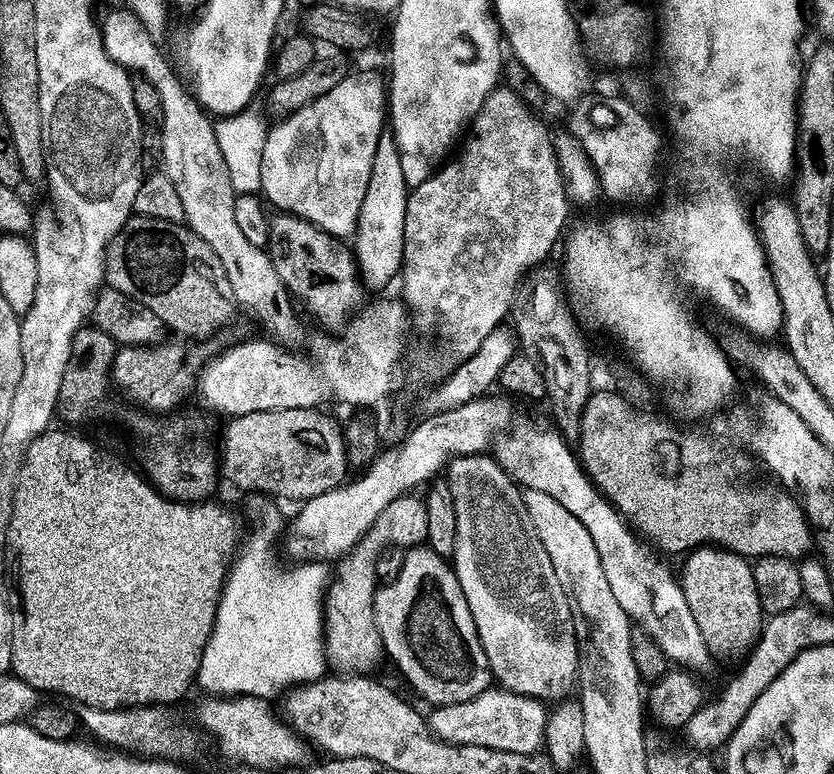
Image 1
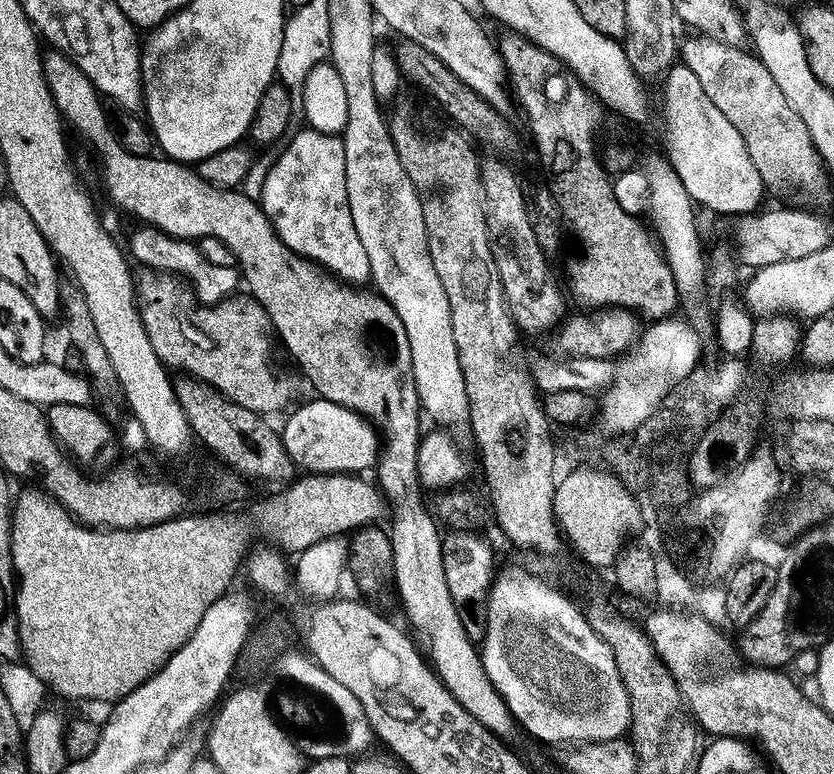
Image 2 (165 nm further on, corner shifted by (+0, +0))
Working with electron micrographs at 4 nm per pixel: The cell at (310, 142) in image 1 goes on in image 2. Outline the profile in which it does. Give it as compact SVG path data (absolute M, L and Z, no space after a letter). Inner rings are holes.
M305 131L283 145L284 153L264 176L258 203L272 217L280 241L290 251L323 266L349 285L363 285L360 283L369 279L371 266L348 205L344 141L339 135Z

